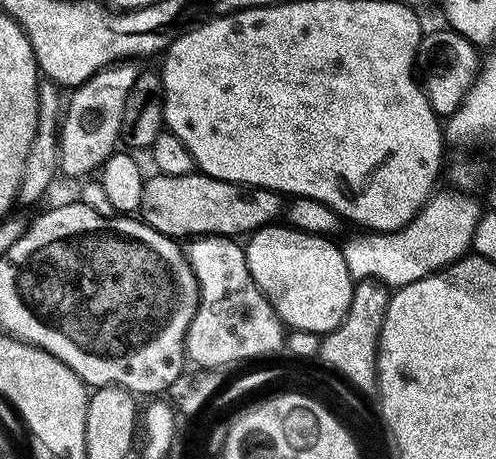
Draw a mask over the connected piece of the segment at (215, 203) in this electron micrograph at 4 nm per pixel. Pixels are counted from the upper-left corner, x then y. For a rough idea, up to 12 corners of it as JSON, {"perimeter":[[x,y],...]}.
{"perimeter":[[199,171],[153,172],[138,213],[167,237],[236,239],[285,198]]}

